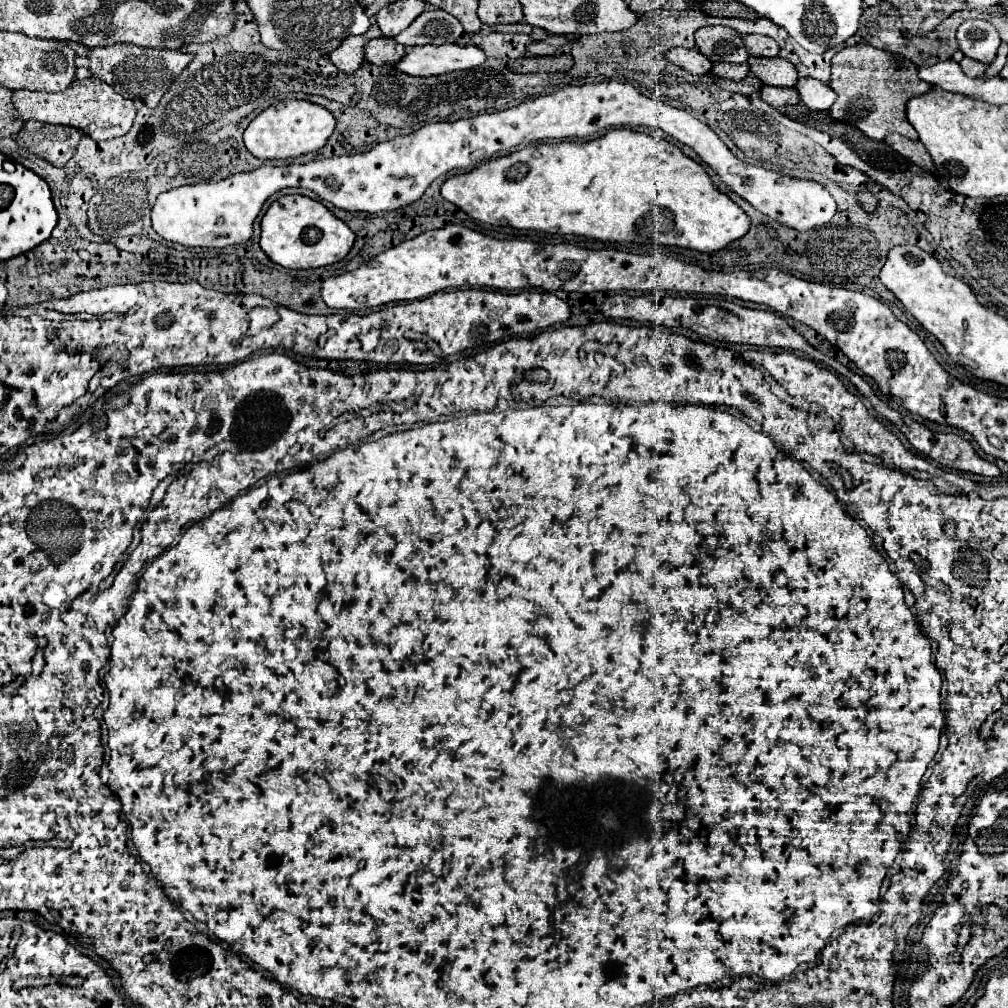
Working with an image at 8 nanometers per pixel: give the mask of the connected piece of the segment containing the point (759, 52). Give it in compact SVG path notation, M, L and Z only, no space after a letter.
M745 36L745 46L751 56L779 56L779 44L777 40L769 36Z

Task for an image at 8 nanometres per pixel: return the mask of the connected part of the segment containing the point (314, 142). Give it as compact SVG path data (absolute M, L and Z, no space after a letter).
M283 100L267 110L263 110L243 132L243 142L247 150L261 160L271 160L271 158L295 158L307 152L317 152L323 148L333 134L335 128L335 118L333 114L313 102L305 100Z

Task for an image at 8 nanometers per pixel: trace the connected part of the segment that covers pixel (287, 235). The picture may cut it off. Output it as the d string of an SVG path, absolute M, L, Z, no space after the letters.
M307 196L277 198L261 220L261 248L277 264L285 268L305 270L321 268L343 260L355 242L353 230L333 216L321 202Z

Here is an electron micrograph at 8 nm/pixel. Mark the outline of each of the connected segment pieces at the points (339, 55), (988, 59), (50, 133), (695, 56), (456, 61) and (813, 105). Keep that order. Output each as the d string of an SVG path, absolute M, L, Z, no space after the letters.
M373 22L371 28L369 28L365 34L361 34L361 36L347 36L347 38L341 42L341 46L329 54L329 60L331 60L341 72L353 74L353 72L361 66L361 62L363 62L361 48L363 48L371 38L377 38L377 36L381 36L381 32L379 32L377 24Z
M967 20L957 32L961 52L977 62L991 64L1001 44L997 30L985 20Z
M29 120L23 124L15 140L21 148L45 158L49 164L65 166L75 154L81 136L83 132L71 126L53 126Z
M671 48L667 50L667 60L691 74L697 74L697 76L703 76L703 74L709 74L711 70L711 62L709 58L705 58L701 52L697 52L697 48Z
M415 46L405 54L395 68L409 76L441 76L453 70L469 70L485 62L485 54L477 46Z
M799 78L795 90L799 92L801 102L811 110L829 110L835 102L835 92L829 88L829 84L815 78Z

